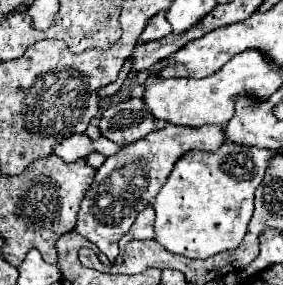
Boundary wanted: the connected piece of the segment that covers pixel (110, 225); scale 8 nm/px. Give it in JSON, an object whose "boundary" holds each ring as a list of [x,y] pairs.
{"boundary":[[[165,124],[163,128],[153,130],[145,138],[129,144],[127,148],[121,148],[117,154],[109,156],[101,168],[97,168],[93,184],[87,188],[81,200],[75,232],[85,236],[111,262],[115,262],[115,258],[119,256],[119,248],[117,248],[119,238],[129,232],[139,210],[151,204],[151,200],[155,198],[155,194],[161,190],[167,176],[171,174],[175,162],[193,148],[215,152],[223,142],[227,142],[225,128],[217,124],[209,124],[201,128]]]}

